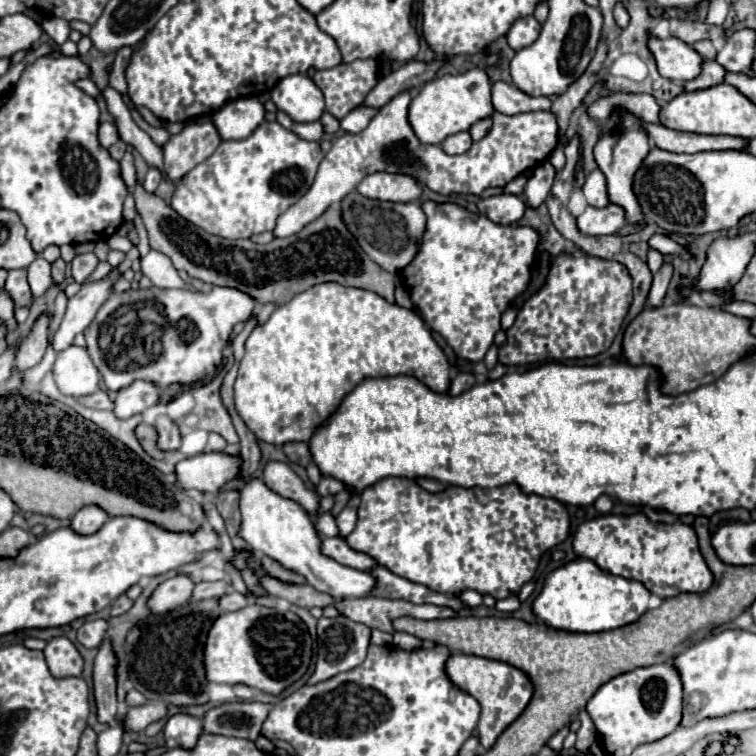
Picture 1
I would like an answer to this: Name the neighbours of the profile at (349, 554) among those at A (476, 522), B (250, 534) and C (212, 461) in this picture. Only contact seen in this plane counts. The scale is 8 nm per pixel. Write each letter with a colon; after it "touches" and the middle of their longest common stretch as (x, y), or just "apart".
A: touches (362, 551)
B: touches (338, 561)
C: apart

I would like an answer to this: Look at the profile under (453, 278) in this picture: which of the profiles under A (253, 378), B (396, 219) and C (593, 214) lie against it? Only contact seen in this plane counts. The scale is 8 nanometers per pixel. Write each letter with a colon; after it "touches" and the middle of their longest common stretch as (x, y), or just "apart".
A: touches (422, 319)
B: touches (421, 240)
C: apart

